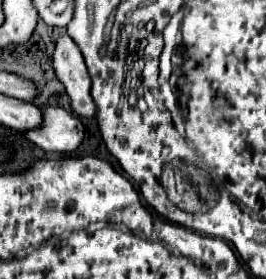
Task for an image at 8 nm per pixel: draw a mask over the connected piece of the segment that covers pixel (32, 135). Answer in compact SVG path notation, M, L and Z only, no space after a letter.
M43 107L45 123L37 131L27 131L27 139L43 151L73 153L83 143L85 127L81 119L63 107Z

